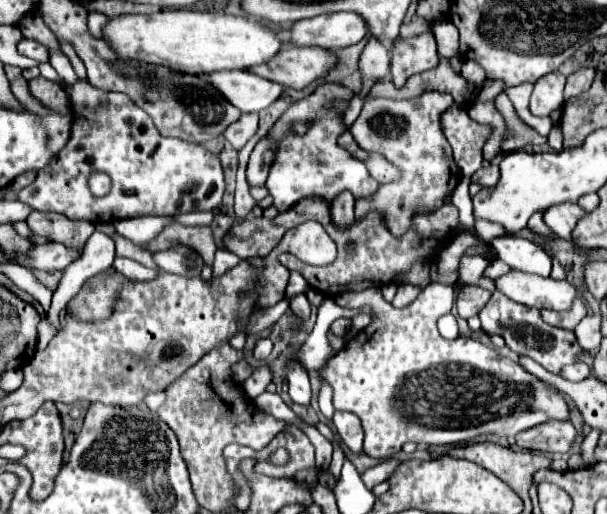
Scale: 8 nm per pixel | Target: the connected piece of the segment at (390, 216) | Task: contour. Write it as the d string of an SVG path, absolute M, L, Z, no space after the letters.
M425 92L411 100L375 98L365 102L349 132L363 150L383 154L391 164L395 164L401 170L401 176L395 182L379 186L375 196L359 198L355 202L355 218L363 218L371 210L381 210L387 228L395 236L401 236L410 228L413 214L429 214L443 206L445 198L459 182L459 170L453 162L451 146L441 130L441 116L449 106L453 106L453 98L441 92Z

